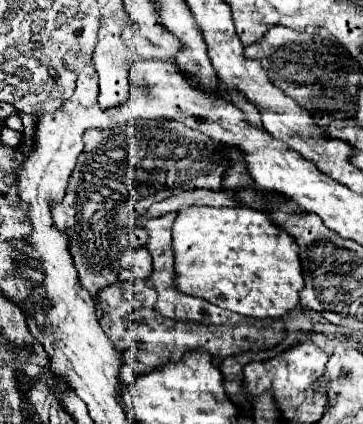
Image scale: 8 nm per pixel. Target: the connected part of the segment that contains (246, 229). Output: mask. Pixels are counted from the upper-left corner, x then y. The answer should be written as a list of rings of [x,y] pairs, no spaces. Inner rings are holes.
[[[244,205],[182,209],[172,225],[172,249],[176,259],[174,269],[178,275],[178,289],[186,295],[202,297],[222,309],[254,319],[280,319],[300,303],[304,277],[296,239],[256,209]]]

